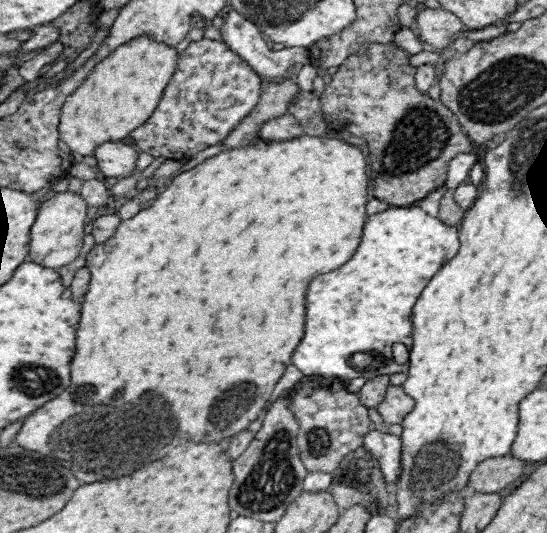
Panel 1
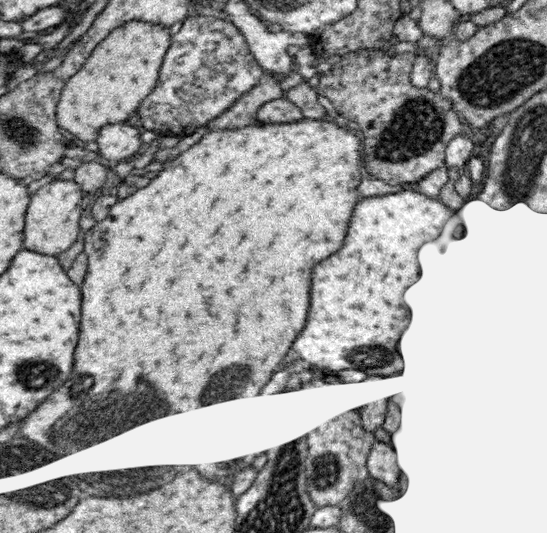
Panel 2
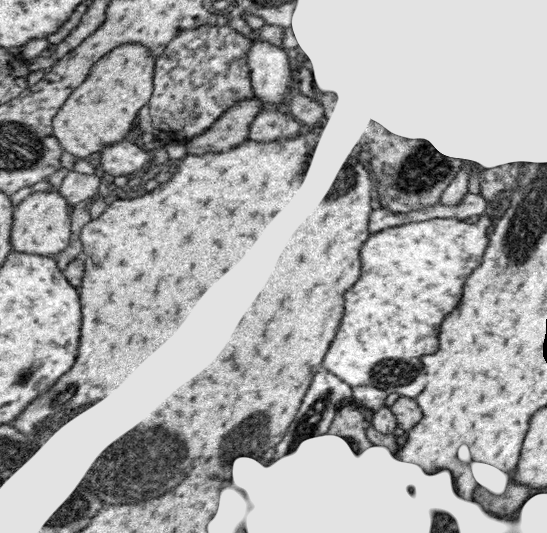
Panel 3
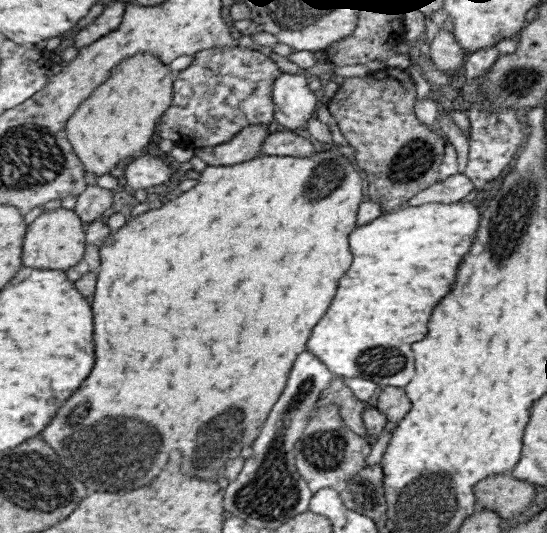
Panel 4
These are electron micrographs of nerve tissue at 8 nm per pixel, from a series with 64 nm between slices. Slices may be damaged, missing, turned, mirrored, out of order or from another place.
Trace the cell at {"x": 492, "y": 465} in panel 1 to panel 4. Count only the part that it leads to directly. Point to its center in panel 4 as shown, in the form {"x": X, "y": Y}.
{"x": 509, "y": 498}

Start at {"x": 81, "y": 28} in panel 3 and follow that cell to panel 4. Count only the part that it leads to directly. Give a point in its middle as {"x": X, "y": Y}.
{"x": 113, "y": 17}

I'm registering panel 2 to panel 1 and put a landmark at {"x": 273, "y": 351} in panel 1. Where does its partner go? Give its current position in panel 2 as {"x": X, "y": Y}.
{"x": 270, "y": 336}

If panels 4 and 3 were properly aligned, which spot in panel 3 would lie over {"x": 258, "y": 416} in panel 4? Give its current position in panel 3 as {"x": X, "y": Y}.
{"x": 280, "y": 426}

